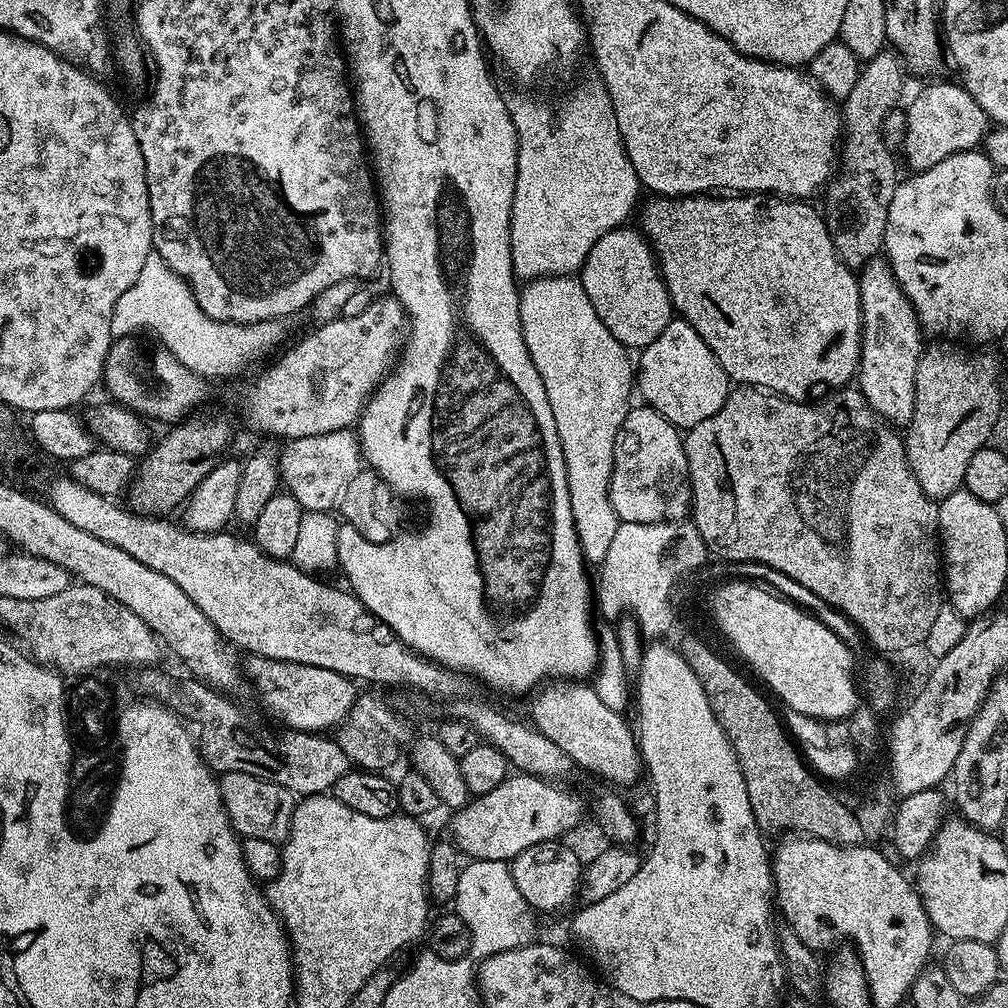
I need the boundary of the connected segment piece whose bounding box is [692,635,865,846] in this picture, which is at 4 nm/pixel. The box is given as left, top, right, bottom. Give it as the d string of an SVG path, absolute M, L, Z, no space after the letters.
M699 635L692 651L708 660L692 660L694 674L706 690L706 698L732 743L734 754L746 778L750 806L761 829L780 834L803 834L832 844L856 846L865 839L854 812L838 802L834 791L809 767L801 750L790 739L781 717L768 705L769 697L759 692L744 676L739 676Z

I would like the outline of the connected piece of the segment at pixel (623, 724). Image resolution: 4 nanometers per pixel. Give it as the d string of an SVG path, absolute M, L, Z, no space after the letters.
M553 680L545 683L532 698L531 723L546 734L550 742L566 750L577 769L585 768L612 784L632 784L639 778L640 772L642 776L644 761L633 725L631 728L621 713L606 706L591 683Z

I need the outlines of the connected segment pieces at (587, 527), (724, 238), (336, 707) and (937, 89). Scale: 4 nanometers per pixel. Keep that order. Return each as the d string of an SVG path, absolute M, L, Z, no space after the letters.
M575 275L546 276L543 279L533 279L523 285L520 293L520 321L522 322L522 334L526 342L526 350L542 378L542 386L546 386L546 398L550 402L550 414L554 414L554 426L558 430L558 442L562 446L562 454L566 462L566 482L570 490L570 508L576 519L576 533L578 542L584 551L585 561L589 565L599 566L602 564L606 554L609 553L610 542L613 541L614 532L618 530L621 521L616 517L616 511L610 500L610 478L616 470L616 439L623 433L628 417L628 409L634 400L634 360L630 357L629 349L624 347L606 326L602 326L602 318L598 318L590 298L586 298L586 290L580 285Z
M652 198L648 209L639 213L639 227L646 233L648 243L654 249L664 285L672 297L673 309L679 319L687 320L690 326L694 326L702 342L714 350L714 358L718 358L722 370L726 370L729 381L740 386L759 386L773 394L783 394L788 400L816 402L825 394L847 385L848 376L857 375L858 353L864 342L864 311L858 295L857 273L843 264L832 247L825 217L816 216L815 210L808 206L803 200L791 198Z
M249 655L247 659L247 679L248 676L252 679L261 702L278 719L285 720L289 729L317 734L335 730L343 724L356 702L357 685L334 670L322 670L322 666L306 666L298 662L271 660L265 656Z
M932 82L929 88L924 88L916 97L912 100L912 105L906 108L908 113L908 126L906 130L906 138L904 139L904 147L902 149L902 155L908 159L908 164L912 167L913 173L925 172L930 170L930 166L938 166L938 162L942 162L942 158L950 158L950 154L958 154L959 152L971 152L977 146L983 145L984 137L988 135L990 131L990 121L988 115L982 110L982 106L978 106L978 102L974 102L974 98L964 89L963 83L956 82L956 84L936 84L940 82Z

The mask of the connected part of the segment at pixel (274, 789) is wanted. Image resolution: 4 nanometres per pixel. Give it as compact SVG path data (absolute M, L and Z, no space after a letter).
M226 772L219 777L220 790L224 793L224 807L228 821L244 838L262 838L262 842L283 845L292 833L292 819L298 800L293 792L280 788L274 782L254 774Z

